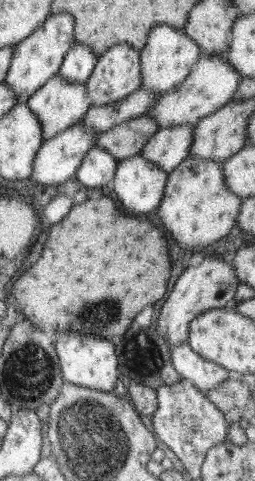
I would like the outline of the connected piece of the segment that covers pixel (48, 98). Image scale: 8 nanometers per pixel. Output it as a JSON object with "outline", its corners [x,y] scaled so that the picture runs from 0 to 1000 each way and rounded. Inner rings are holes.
{"outline":[[[235,152],[212,156],[102,214],[165,260],[173,293],[329,247],[357,222],[333,173],[267,175],[239,162]]]}

